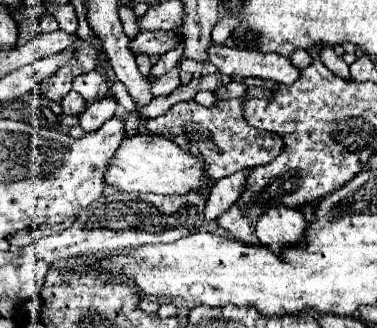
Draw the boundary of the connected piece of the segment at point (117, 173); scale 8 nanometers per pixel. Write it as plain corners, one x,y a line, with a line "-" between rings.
138,132
134,136
124,136
118,150
114,152
106,172
104,184
118,188
122,192
152,192
152,194
184,194
192,188
202,188
208,184
202,162
182,152
174,142
164,136
154,136
148,132

